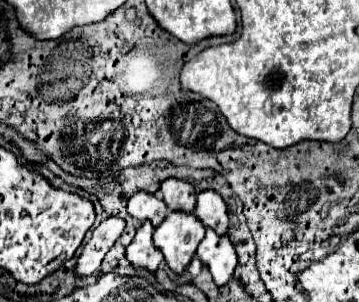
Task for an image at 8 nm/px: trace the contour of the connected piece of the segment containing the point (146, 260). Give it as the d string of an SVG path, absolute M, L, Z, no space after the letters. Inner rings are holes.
M143 223L137 229L135 239L131 241L131 245L125 249L125 257L127 261L137 267L137 269L147 269L151 275L155 275L159 263L163 261L161 251L157 251L157 247L151 241L153 235L153 225L151 223Z

